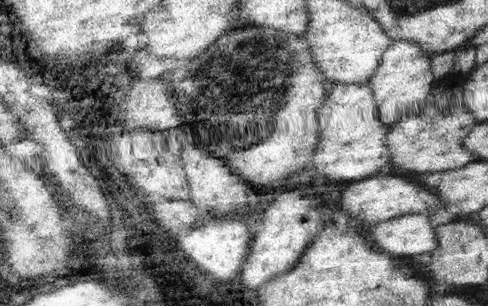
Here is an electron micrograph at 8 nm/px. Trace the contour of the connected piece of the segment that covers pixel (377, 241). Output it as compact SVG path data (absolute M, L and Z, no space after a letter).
M429 213L401 215L391 221L383 221L371 227L369 239L377 249L393 257L419 255L435 247L435 233Z

